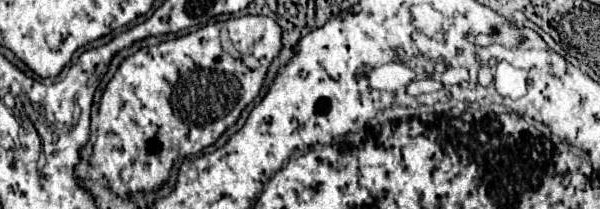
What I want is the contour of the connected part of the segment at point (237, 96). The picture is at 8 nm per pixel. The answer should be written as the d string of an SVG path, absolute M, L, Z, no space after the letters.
M241 16L207 24L205 28L177 40L167 40L123 60L107 84L101 108L99 130L93 144L93 168L103 174L113 192L157 190L169 176L177 158L201 152L237 122L243 108L255 100L261 90L271 60L281 50L281 28L265 16Z

